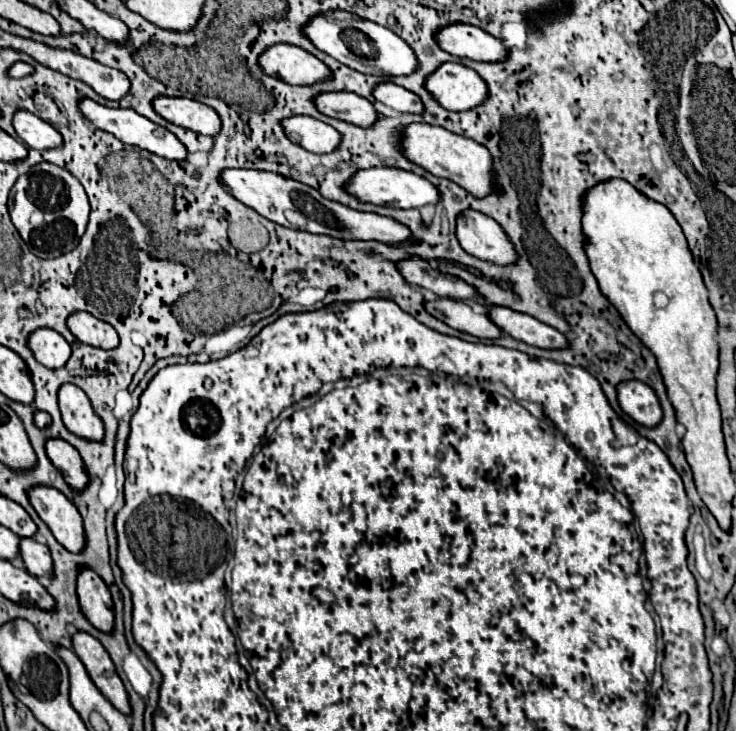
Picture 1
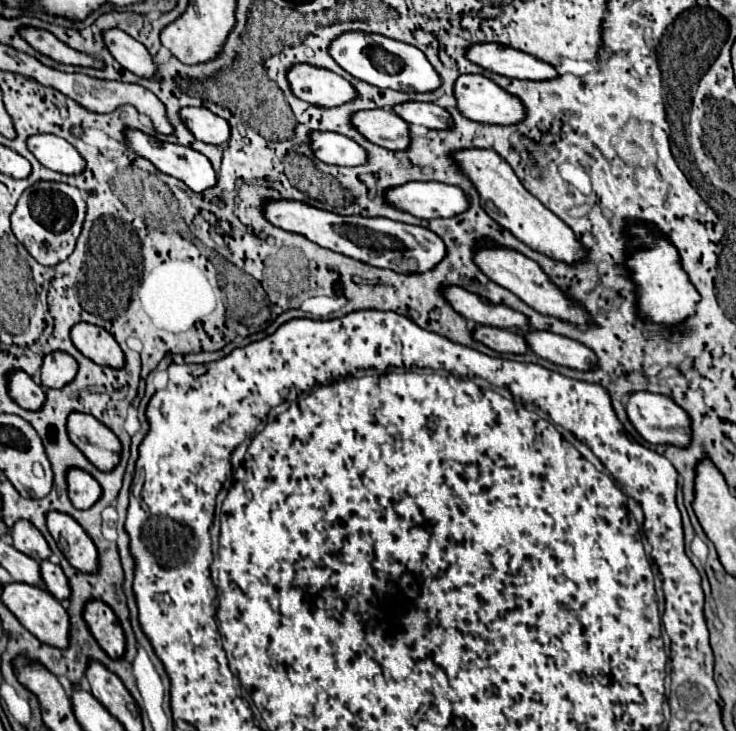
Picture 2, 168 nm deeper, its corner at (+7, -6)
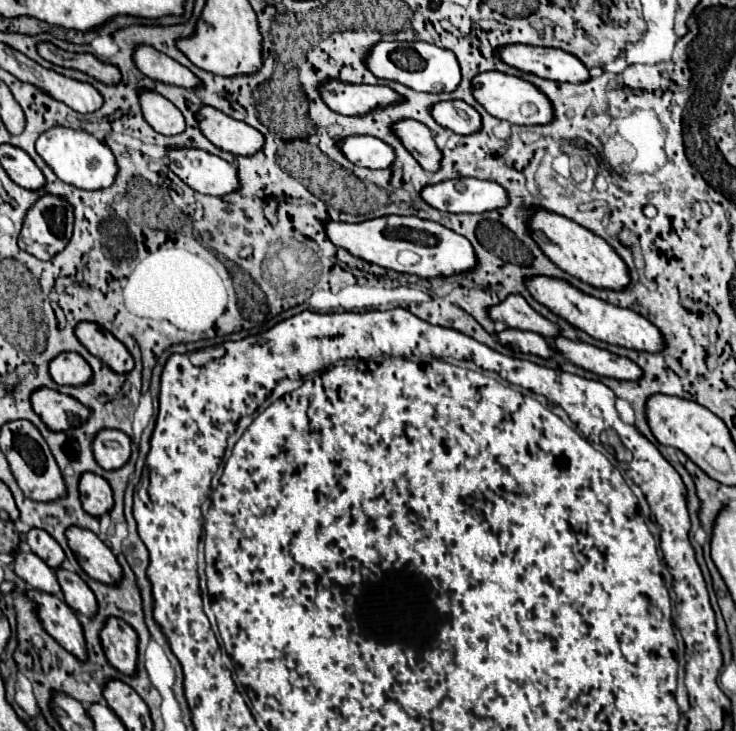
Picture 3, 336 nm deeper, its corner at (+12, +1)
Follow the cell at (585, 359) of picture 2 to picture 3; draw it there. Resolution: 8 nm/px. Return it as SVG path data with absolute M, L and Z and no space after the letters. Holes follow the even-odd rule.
M556 338L554 348L562 356L572 360L576 366L582 366L584 370L590 370L598 376L608 376L608 378L616 378L616 380L630 380L630 382L636 382L644 376L640 366L636 366L636 362L632 362L630 358L616 356L616 354L602 350L602 348L596 348L592 344L572 342L568 338Z

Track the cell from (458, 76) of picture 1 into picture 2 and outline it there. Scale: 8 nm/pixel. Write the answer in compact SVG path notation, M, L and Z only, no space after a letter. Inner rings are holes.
M461 75L455 81L457 111L479 123L511 125L525 117L521 101L483 75Z

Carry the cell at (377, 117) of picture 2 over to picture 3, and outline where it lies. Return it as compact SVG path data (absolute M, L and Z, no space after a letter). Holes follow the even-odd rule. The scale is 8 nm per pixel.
M402 120L402 122L396 122L392 128L424 170L428 172L440 170L442 154L438 144L434 142L434 132L428 126L416 120Z

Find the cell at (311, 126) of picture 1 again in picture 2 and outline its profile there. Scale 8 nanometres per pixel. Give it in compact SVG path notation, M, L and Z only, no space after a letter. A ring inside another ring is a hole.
M309 133L309 147L313 155L331 165L363 165L367 155L353 139L339 133Z

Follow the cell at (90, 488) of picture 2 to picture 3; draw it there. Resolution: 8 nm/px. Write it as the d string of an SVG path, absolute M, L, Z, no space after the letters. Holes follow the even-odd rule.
M86 472L82 476L80 498L82 498L84 510L94 518L102 518L104 514L110 514L110 510L114 506L110 484L94 472Z

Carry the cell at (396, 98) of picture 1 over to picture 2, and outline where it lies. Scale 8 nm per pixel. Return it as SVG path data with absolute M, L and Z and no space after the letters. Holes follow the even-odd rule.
M405 101L405 105L395 105L393 111L409 125L423 125L429 129L451 127L451 117L443 107L419 101Z

